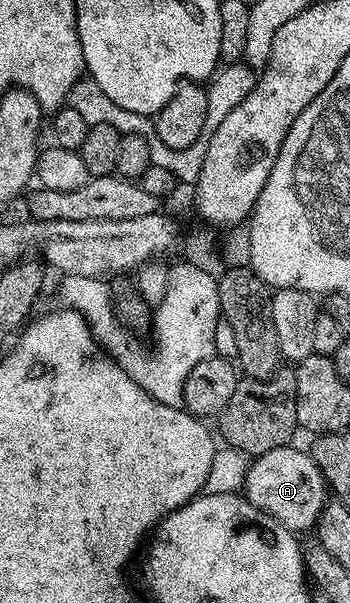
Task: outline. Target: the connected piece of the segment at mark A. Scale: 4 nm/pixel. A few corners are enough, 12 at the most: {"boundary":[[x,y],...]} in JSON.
{"boundary":[[288,444],[257,454],[244,495],[284,527],[313,530],[328,486]]}

